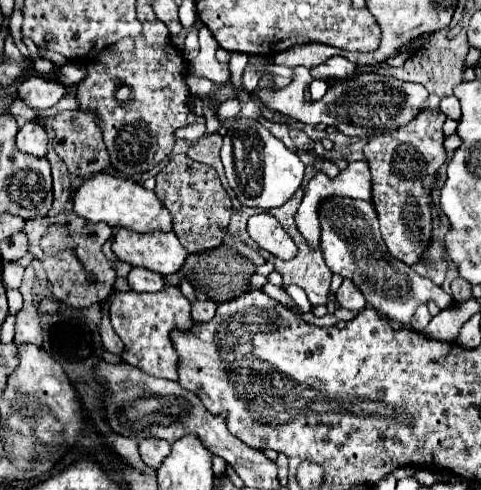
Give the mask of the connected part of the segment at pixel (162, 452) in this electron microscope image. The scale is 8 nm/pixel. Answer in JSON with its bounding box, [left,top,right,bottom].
[139,439,171,467]

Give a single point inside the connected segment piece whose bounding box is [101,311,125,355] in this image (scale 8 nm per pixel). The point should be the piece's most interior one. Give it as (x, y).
(111, 342)

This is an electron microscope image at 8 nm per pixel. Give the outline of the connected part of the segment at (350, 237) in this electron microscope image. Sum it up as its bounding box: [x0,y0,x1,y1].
[319,197,451,331]

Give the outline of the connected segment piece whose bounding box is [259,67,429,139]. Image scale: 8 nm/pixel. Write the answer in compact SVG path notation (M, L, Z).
M295 67L293 69L293 79L287 87L283 89L271 89L265 87L259 91L261 101L275 109L281 111L289 117L295 117L301 123L309 125L335 125L341 133L349 137L373 137L385 131L395 131L397 127L403 127L405 123L413 121L413 117L419 115L419 111L425 109L425 101L429 97L427 89L419 83L409 83L409 81L399 81L395 77L385 77L377 73L361 73L355 79L347 79L343 83L337 83L327 89L323 99L319 101L309 101L305 103L304 91L306 85L312 81L310 71L305 67Z

